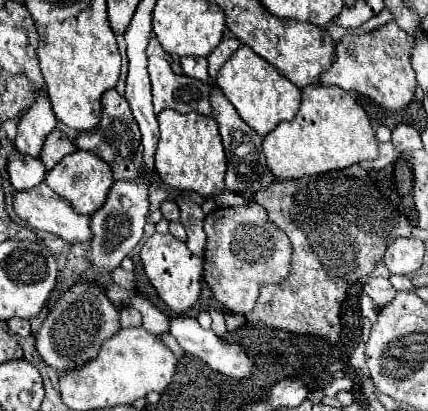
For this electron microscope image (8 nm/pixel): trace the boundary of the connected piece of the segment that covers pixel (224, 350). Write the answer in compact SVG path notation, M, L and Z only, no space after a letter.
M176 317L170 321L170 335L178 345L208 363L212 369L222 371L232 379L246 379L252 371L252 359L246 349L236 343L222 341L212 329L202 329L192 317Z

